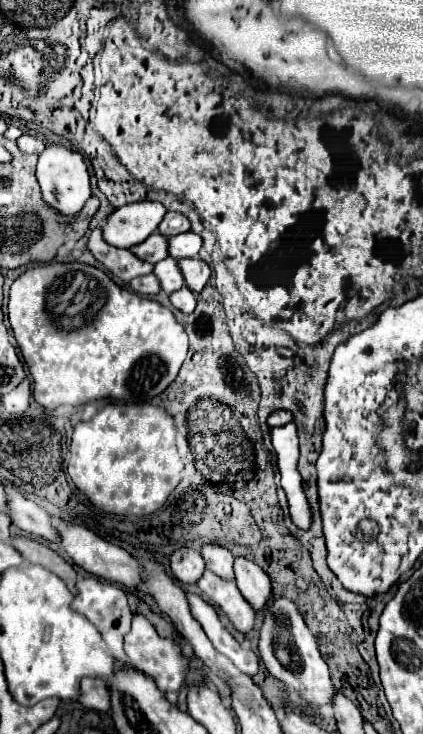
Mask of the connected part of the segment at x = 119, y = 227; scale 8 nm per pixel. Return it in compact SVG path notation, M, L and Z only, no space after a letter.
M138 201L116 209L104 229L104 241L114 247L132 247L152 235L166 215L166 207L156 201Z

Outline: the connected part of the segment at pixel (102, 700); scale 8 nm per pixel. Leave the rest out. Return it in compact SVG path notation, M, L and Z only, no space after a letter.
M84 677L84 681L80 681L80 703L88 709L108 712L111 708L108 682Z

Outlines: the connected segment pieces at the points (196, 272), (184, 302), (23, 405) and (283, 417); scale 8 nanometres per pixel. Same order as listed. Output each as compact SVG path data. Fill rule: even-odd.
M194 257L194 259L180 259L178 261L178 267L180 267L182 275L184 275L186 285L192 291L198 293L198 291L204 289L206 281L210 277L210 267L202 259L198 259L198 257Z
M182 287L178 289L176 293L170 295L170 301L176 309L180 309L182 313L192 313L194 307L196 307L196 301L198 301L198 295L192 293L188 287Z
M24 379L16 389L12 389L10 393L6 393L6 395L2 397L2 405L4 405L4 409L10 411L10 413L24 413L24 411L28 409L30 395L32 395L30 379Z
M274 411L274 413L268 417L268 425L270 425L270 427L282 427L282 425L286 425L286 423L290 423L290 421L294 421L294 417L292 417L292 413L288 413L288 411Z

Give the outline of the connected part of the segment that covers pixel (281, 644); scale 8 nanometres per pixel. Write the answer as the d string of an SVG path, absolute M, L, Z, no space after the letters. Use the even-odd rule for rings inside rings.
M280 595L280 597L272 597L270 605L266 605L258 651L260 651L260 661L264 663L264 667L288 689L292 689L300 699L304 699L306 703L314 707L332 703L334 685L330 681L328 665L318 651L316 637L308 629L298 605L292 599L286 599Z

